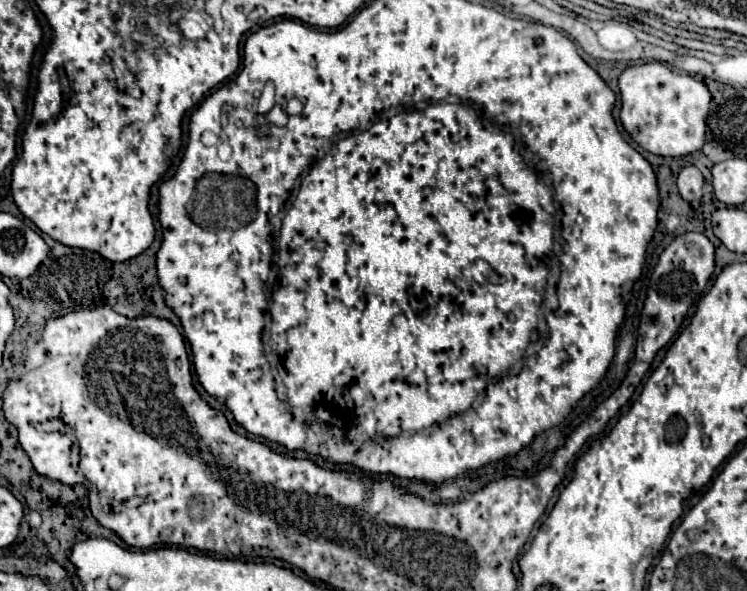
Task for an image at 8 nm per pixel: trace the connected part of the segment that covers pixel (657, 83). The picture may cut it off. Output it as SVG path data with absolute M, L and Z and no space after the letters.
M644 63L628 67L618 81L622 95L620 121L628 135L646 151L662 157L684 157L702 149L706 141L706 117L710 111L710 91L692 75L676 73L664 63Z

